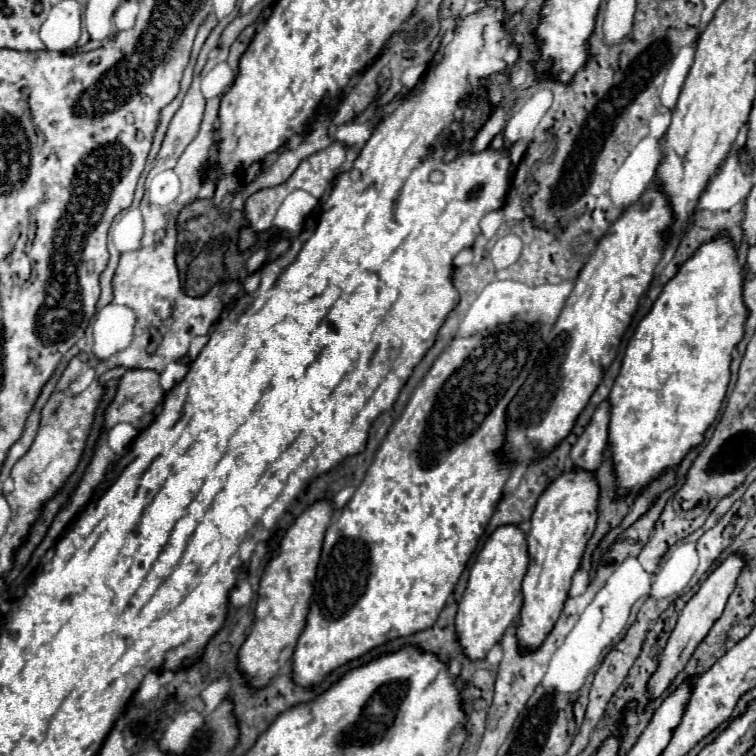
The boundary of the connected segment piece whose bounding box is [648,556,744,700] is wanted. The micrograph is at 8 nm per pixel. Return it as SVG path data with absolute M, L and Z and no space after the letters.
M730 556L726 558L700 586L700 590L688 600L688 604L684 606L684 610L680 612L680 618L660 654L660 660L658 660L658 668L656 672L650 676L648 680L648 700L656 700L664 694L664 690L670 686L670 682L684 670L686 662L690 660L690 656L694 654L696 646L706 638L708 630L712 628L712 624L720 618L724 606L726 606L726 600L736 584L736 578L740 576L740 570L744 566L744 558L742 556Z

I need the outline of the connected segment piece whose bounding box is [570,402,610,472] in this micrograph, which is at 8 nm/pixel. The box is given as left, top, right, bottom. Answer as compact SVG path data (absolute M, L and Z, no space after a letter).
M602 402L594 412L590 424L586 426L584 434L574 444L570 452L574 468L594 472L600 466L608 440L608 412L610 412L610 404Z

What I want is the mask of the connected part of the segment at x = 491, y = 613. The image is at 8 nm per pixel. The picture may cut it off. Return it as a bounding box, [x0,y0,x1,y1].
[456,526,528,660]

